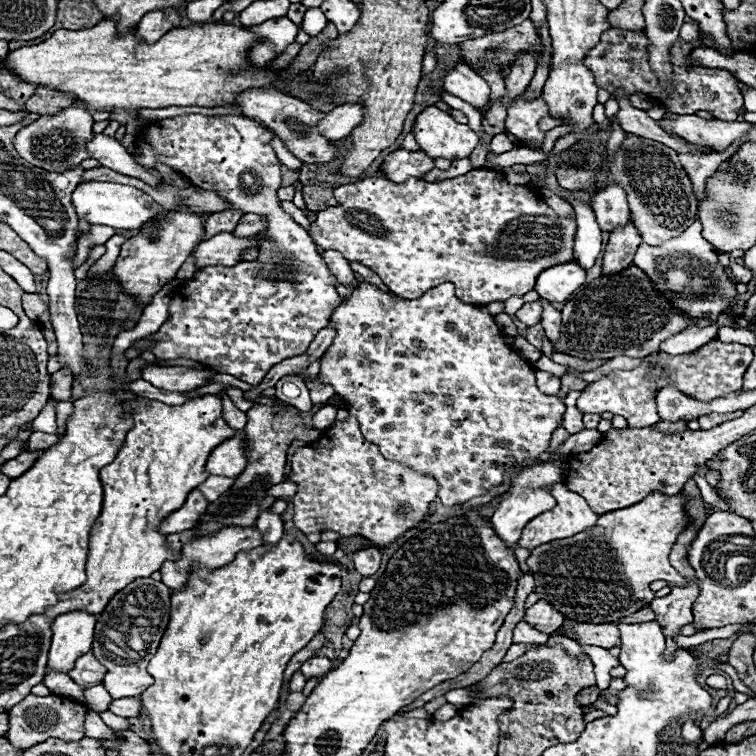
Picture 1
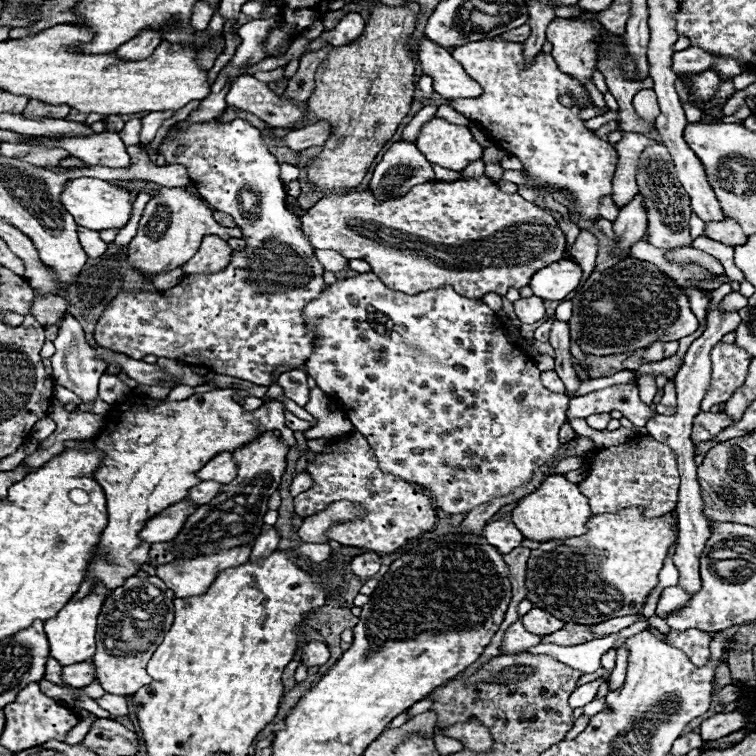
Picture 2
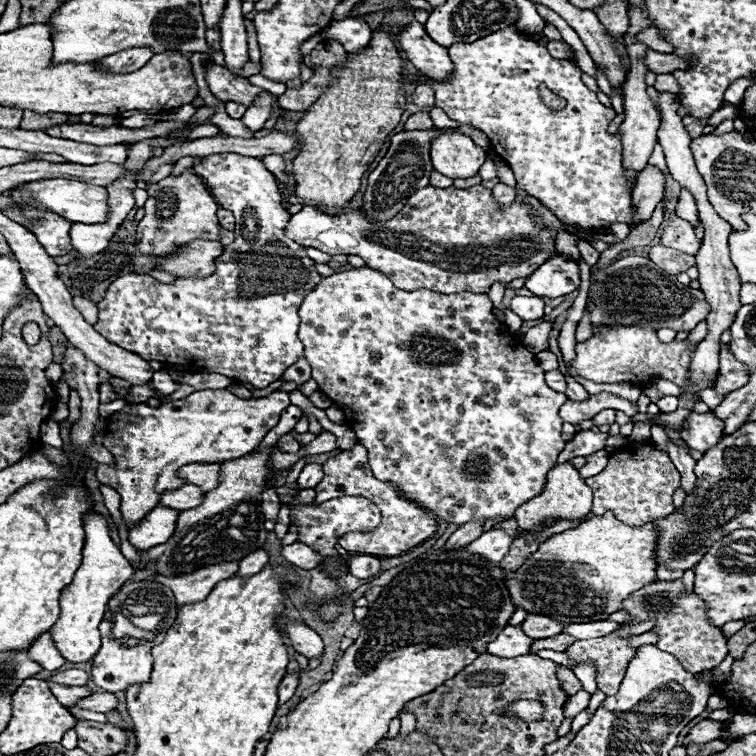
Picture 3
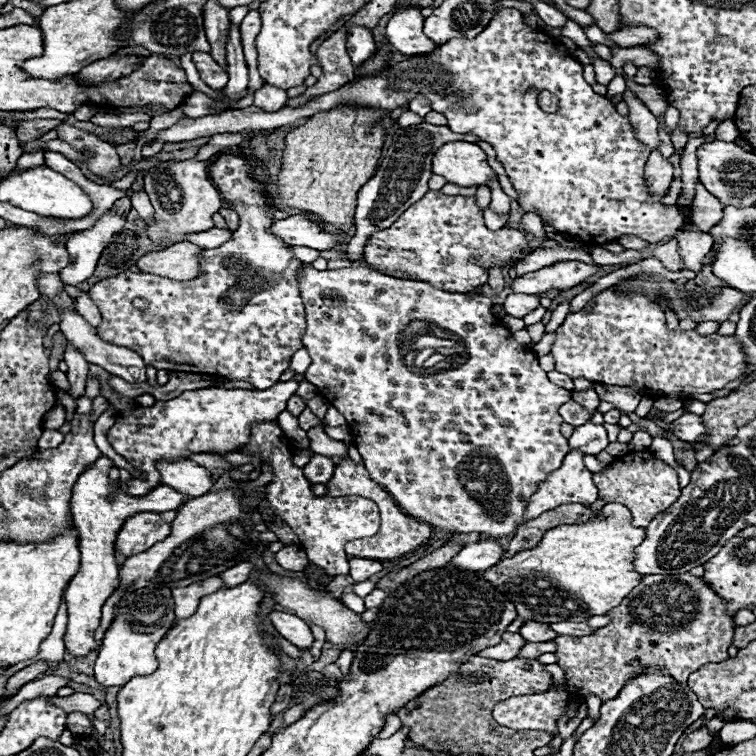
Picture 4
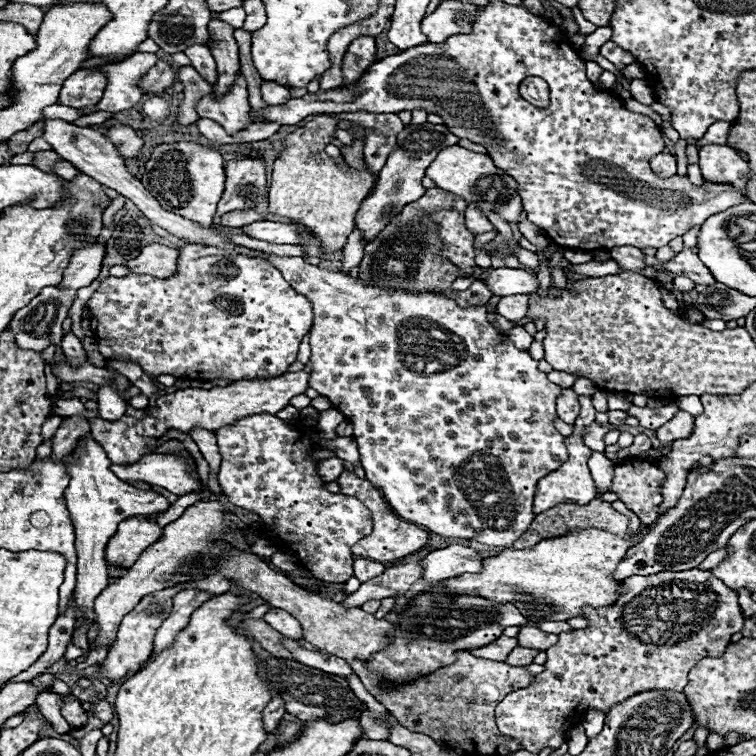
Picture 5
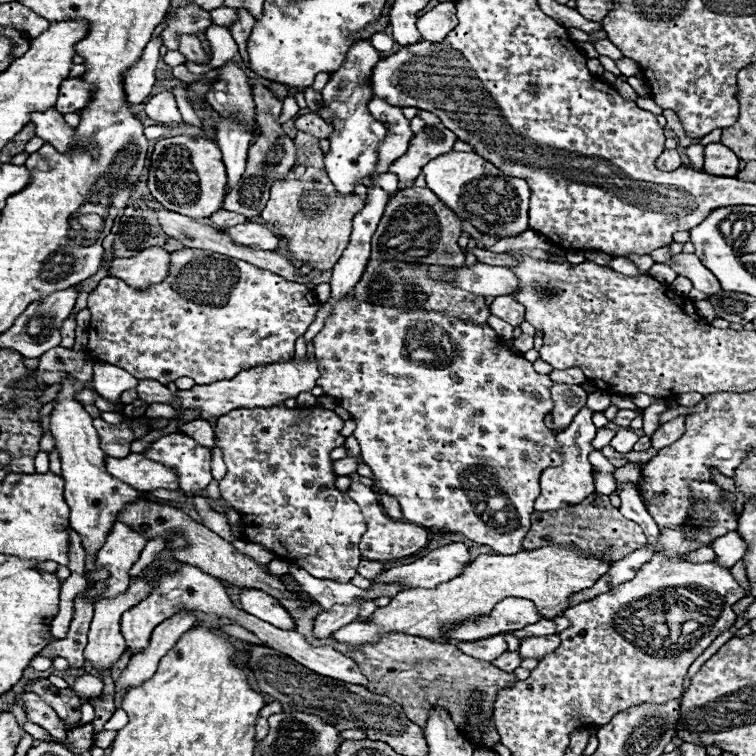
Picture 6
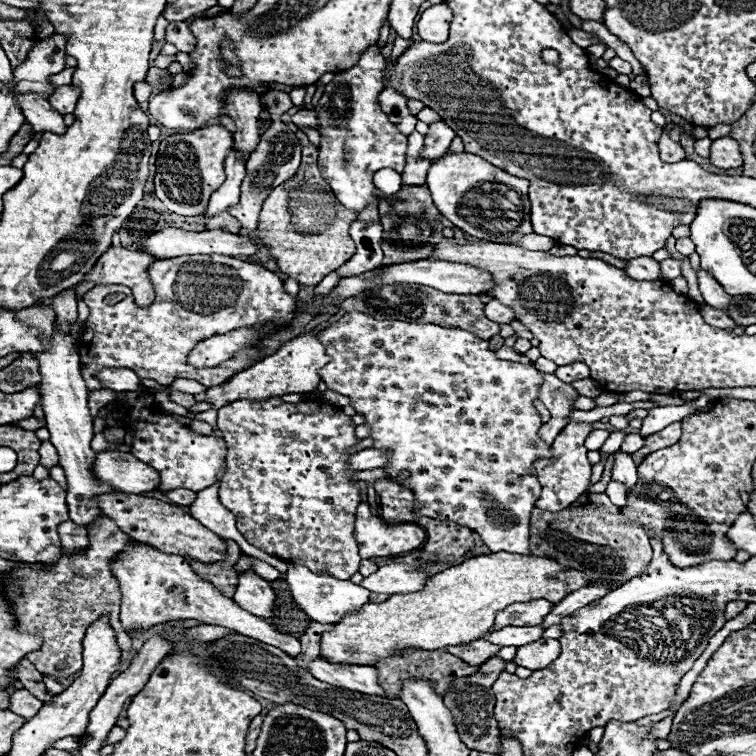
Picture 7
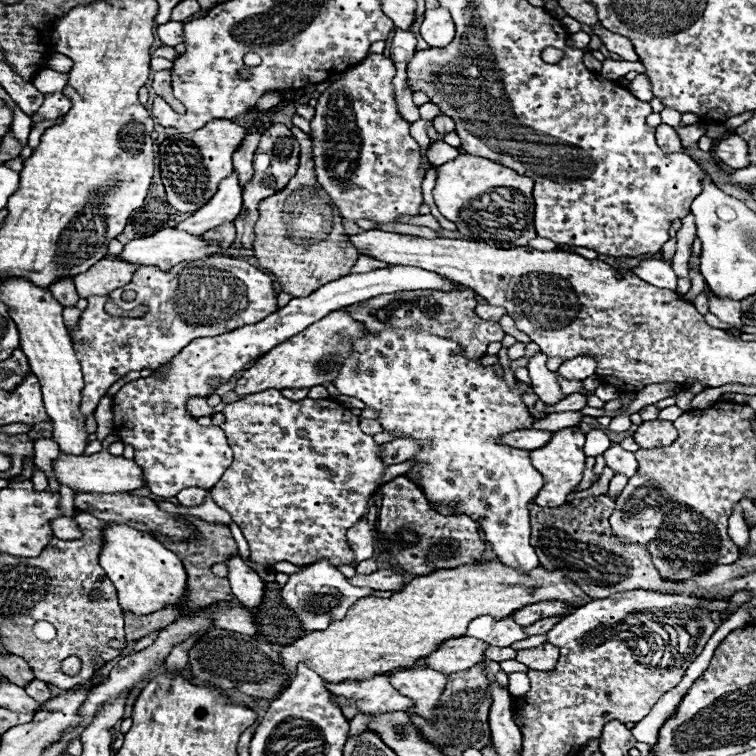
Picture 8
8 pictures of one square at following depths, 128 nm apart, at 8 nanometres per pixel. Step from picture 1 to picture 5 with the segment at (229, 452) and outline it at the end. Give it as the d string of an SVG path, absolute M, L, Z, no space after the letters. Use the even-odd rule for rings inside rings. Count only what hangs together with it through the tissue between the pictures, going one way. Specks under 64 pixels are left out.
M146 454L140 462L126 466L112 464L110 470L126 482L154 484L178 496L194 492L202 486L198 478L192 478L192 474L184 470L184 462L180 462L180 458L172 458L170 454Z

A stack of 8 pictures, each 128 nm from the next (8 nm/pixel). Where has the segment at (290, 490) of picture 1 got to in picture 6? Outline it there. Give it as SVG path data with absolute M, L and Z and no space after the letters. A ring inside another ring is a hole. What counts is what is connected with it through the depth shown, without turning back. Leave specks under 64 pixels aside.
M342 458L342 460L336 460L334 470L338 476L348 476L358 470L358 464L360 464L360 458Z

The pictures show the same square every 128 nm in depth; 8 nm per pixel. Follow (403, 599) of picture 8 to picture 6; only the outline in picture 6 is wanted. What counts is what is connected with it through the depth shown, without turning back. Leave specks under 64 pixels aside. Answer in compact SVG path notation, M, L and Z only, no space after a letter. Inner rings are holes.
M544 546L540 550L522 550L518 554L510 554L510 556L504 556L504 554L480 554L474 562L470 562L464 572L448 582L442 582L440 586L436 588L410 588L410 590L402 590L398 592L388 606L384 608L376 608L376 614L372 614L368 620L364 622L352 622L350 626L344 626L340 630L336 630L332 634L332 638L336 642L344 642L348 644L350 648L360 648L360 646L366 646L366 644L376 644L384 634L390 634L390 632L402 632L402 634L412 634L412 636L418 636L418 638L426 638L426 640L432 640L432 642L438 642L438 644L446 644L448 638L446 638L446 632L450 632L454 626L466 622L466 620L476 620L484 614L490 614L492 608L496 606L496 602L508 598L508 596L514 596L514 598L528 598L532 602L536 602L536 608L540 610L540 614L544 618L556 618L560 616L566 608L568 608L568 598L574 594L574 592L580 592L588 586L594 586L596 578L604 576L606 572L610 570L610 564L608 562L600 562L598 558L592 558L592 556L584 556L582 552L578 550L564 550L564 548L556 548L556 546Z

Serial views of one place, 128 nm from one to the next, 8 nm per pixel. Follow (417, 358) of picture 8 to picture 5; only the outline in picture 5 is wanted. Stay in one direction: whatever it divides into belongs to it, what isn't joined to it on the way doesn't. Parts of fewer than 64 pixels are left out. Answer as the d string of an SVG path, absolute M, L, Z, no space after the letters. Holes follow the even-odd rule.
M44 120L42 138L50 142L64 160L78 170L84 170L100 184L130 198L150 222L162 226L172 236L182 238L186 244L234 250L250 258L260 256L266 262L272 262L288 282L294 280L294 290L304 294L314 306L314 324L310 330L310 388L318 390L320 396L326 396L354 426L354 440L358 442L366 478L380 488L386 502L400 518L444 538L478 540L504 550L530 528L534 518L532 500L538 480L568 460L564 436L554 428L556 396L562 388L548 382L546 374L538 370L538 362L532 360L528 352L518 350L504 334L494 330L486 320L484 306L460 308L450 298L438 294L388 294L386 288L364 284L360 278L310 266L304 258L274 256L234 244L216 228L204 228L164 210L140 180L126 170L118 150L98 130L74 126L64 120ZM420 346L428 348L426 352L434 358L458 358L458 362L454 366L446 364L430 376L426 372L414 372L404 362L404 356L412 356ZM474 456L488 456L488 468L466 468Z

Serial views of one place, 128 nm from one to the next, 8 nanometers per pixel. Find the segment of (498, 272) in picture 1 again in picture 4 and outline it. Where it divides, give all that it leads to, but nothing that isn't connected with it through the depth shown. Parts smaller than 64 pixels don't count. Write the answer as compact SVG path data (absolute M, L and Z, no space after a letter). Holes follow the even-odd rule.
M430 190L428 194L424 194L424 198L416 204L412 204L388 230L380 230L376 232L364 248L364 260L372 266L376 266L378 270L400 270L410 274L414 280L424 280L440 290L448 290L448 292L470 292L480 288L482 284L486 284L488 280L488 268L492 266L506 266L510 260L520 262L528 252L528 242L522 230L518 228L500 228L498 232L490 232L484 226L484 218L476 206L474 196L464 198L464 196L456 196L456 198L444 198L444 194ZM304 214L288 216L282 220L276 220L270 228L270 234L278 236L290 246L308 246L314 250L330 250L338 244L338 236L326 232L316 222L308 220Z

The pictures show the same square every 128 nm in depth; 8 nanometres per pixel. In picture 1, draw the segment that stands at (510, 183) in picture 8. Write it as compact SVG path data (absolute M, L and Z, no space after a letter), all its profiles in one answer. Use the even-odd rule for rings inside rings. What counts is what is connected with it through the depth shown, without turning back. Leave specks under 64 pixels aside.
M436 106L426 108L416 118L414 136L420 150L430 158L446 158L450 162L468 158L480 144L470 126L458 124L448 112L442 112Z

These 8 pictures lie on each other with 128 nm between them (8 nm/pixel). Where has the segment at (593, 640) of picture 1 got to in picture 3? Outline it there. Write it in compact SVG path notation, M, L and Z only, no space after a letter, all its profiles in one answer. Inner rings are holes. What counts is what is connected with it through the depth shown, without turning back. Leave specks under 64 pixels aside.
M558 634L558 636L552 636L552 638L534 640L530 652L532 652L532 654L536 654L536 652L540 652L540 650L556 650L556 652L564 652L572 642L574 642L572 636L568 636L568 634Z

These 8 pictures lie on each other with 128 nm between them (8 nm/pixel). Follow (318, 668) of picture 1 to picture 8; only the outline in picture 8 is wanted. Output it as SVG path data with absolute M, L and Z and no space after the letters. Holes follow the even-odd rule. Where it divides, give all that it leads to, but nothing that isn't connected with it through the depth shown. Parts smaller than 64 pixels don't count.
M240 554L230 556L224 564L228 566L232 594L240 598L240 602L244 602L246 608L260 606L264 598L264 582L260 580L260 576L240 558Z

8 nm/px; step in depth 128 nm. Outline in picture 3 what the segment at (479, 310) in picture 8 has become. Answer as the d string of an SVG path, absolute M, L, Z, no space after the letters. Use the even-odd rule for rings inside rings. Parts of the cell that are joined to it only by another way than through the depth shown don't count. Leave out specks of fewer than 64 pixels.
M514 296L510 310L522 320L538 320L544 316L544 302L540 296Z

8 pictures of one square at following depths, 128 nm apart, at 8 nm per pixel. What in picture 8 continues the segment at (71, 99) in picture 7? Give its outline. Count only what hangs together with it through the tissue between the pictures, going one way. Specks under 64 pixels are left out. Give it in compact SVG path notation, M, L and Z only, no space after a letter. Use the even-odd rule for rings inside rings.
M62 92L46 94L40 110L36 114L32 114L32 124L40 124L44 120L56 120L56 118L64 116L68 110L70 110L70 102L68 102L68 98L64 98Z

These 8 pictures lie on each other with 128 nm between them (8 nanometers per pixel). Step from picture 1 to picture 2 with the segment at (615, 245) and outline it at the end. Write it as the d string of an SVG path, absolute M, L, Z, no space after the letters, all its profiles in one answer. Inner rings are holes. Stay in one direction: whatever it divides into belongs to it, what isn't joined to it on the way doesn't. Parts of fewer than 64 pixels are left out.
M636 194L626 206L620 208L620 214L614 222L616 234L616 254L624 254L630 246L646 234L648 228L648 210L644 206L644 196Z

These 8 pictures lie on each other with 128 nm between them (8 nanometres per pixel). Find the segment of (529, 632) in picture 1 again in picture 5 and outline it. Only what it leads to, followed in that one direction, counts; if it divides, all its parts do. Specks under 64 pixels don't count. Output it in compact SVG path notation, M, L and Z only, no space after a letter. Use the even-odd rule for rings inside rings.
M500 636L498 640L490 642L488 646L474 648L474 650L470 650L470 652L476 654L478 658L488 658L488 660L500 660L500 662L504 662L504 658L506 658L516 646L518 646L518 640L516 640L516 638Z

